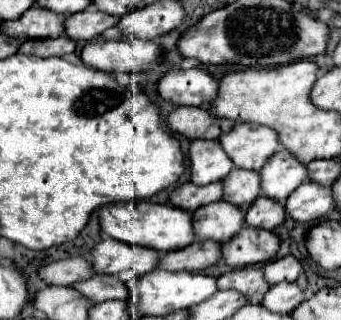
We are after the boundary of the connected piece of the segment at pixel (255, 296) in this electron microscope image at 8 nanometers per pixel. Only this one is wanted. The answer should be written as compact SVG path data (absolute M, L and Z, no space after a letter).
M246 266L236 268L218 278L218 290L236 290L246 296L248 304L260 304L264 292L268 292L268 284L264 282L262 268Z

